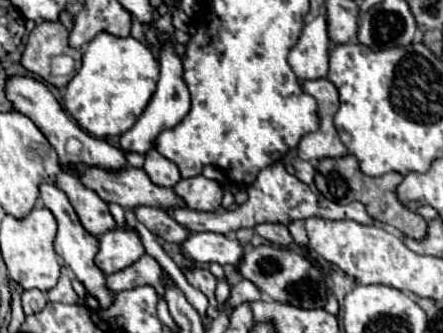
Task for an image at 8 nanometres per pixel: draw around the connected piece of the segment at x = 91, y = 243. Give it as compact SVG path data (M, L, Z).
M43 184L39 186L39 192L41 192L41 200L43 204L53 212L59 228L57 228L57 236L55 236L55 252L63 258L63 262L75 272L77 280L85 286L85 290L97 298L99 302L99 310L107 310L113 302L115 302L115 292L111 292L107 288L107 282L105 282L105 274L101 272L101 268L97 268L95 264L95 254L97 254L97 248L99 248L99 240L89 234L83 224L79 222L67 194L63 190L59 190L55 184Z

